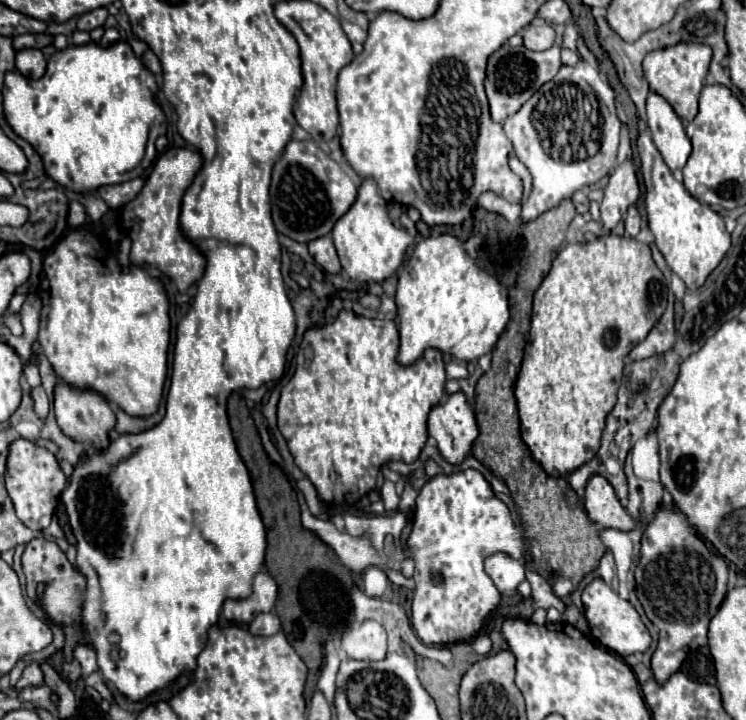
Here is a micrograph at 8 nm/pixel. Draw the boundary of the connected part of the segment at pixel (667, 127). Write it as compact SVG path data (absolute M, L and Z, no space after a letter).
M656 93L648 95L646 109L648 109L648 129L656 149L660 151L660 155L664 157L666 165L672 171L682 169L690 157L692 145L680 117L674 113L668 101L664 101Z

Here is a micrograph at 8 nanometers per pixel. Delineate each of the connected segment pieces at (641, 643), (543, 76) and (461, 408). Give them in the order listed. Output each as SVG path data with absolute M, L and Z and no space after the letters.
M594 579L582 591L582 603L584 603L584 615L586 615L586 621L588 621L590 633L608 651L612 651L612 653L616 653L620 657L626 657L626 655L632 655L632 653L644 653L650 647L652 637L650 637L646 625L642 623L638 611L632 607L632 603L622 599L602 579Z
M508 43L502 45L502 49L494 51L488 57L488 69L486 69L486 81L484 89L490 103L490 113L496 123L502 123L506 117L514 115L546 81L550 81L558 69L560 69L560 47L554 45L546 51L530 51L524 45L522 47L510 47Z
M464 393L448 395L444 403L432 409L428 417L428 435L436 441L444 461L460 465L478 437L472 405Z

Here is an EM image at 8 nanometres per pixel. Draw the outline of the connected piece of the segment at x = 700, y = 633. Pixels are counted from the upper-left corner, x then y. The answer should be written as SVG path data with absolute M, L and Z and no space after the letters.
M660 505L654 521L642 537L642 557L636 565L636 595L646 617L660 629L658 647L652 655L652 671L658 683L664 683L680 669L692 647L706 645L708 623L716 615L728 583L726 561L712 553L688 523L686 515Z

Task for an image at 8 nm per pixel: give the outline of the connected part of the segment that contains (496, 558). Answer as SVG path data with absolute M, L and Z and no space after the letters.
M496 553L484 561L484 567L486 567L486 573L494 579L496 587L506 597L518 595L516 589L524 581L524 567L520 565L520 561L508 557L504 553Z

